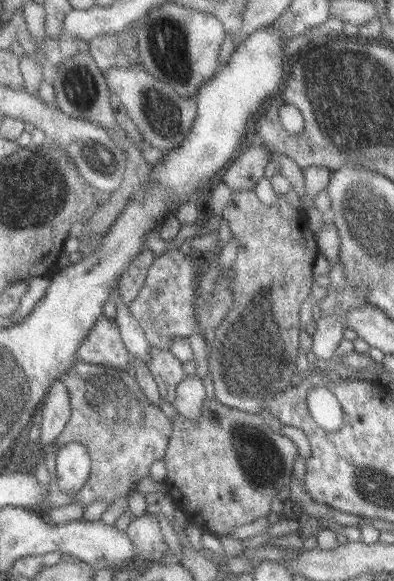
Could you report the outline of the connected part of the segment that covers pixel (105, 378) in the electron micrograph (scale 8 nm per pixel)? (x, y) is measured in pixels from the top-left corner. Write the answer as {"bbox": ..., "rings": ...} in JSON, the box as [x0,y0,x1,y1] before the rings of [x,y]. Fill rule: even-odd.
{"bbox":[42,360,172,508],"rings":[[[75,360],[70,369],[59,378],[61,384],[68,391],[71,411],[66,426],[63,427],[59,436],[53,441],[51,447],[43,448],[42,459],[49,476],[49,483],[46,488],[46,499],[51,507],[61,507],[70,503],[78,503],[85,508],[92,501],[102,499],[105,505],[109,506],[115,499],[127,499],[130,493],[135,490],[135,483],[139,479],[149,477],[149,468],[153,462],[163,458],[165,446],[171,434],[172,423],[166,419],[160,409],[147,403],[145,397],[139,391],[135,379],[132,378],[130,371],[121,371],[101,365],[91,365],[83,361]],[[66,443],[77,443],[83,445],[90,458],[90,467],[87,479],[83,487],[75,494],[65,495],[53,479],[54,463],[56,455],[55,447],[60,448]]]}

